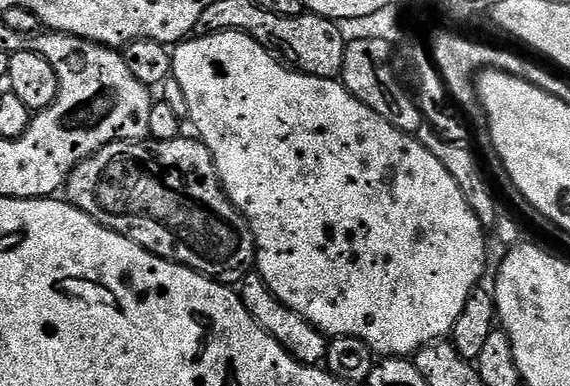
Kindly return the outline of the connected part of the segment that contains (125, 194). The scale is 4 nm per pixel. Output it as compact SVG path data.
M179 137L172 141L131 141L110 143L101 147L95 155L89 155L68 177L64 188L65 202L88 213L109 231L120 233L148 253L191 267L201 275L227 285L241 284L251 274L256 263L254 238L246 218L234 208L224 193L212 153L197 137Z

